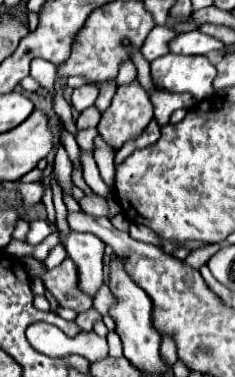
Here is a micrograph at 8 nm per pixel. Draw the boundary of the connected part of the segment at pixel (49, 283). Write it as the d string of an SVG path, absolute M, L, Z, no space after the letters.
M24 257L22 265L30 273L32 279L34 277L42 279L44 287L54 295L54 299L58 301L60 307L72 309L76 313L84 313L84 311L88 311L92 307L92 299L86 297L78 289L78 275L76 275L74 261L70 257L66 257L54 269L46 267L44 261L38 261L34 257Z

